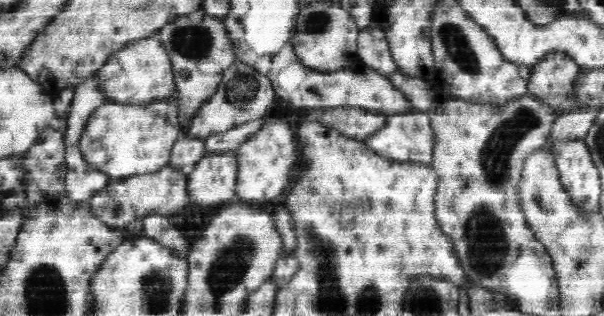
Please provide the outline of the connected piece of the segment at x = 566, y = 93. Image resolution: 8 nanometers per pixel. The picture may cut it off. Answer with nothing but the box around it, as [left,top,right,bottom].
[527,53,586,116]

